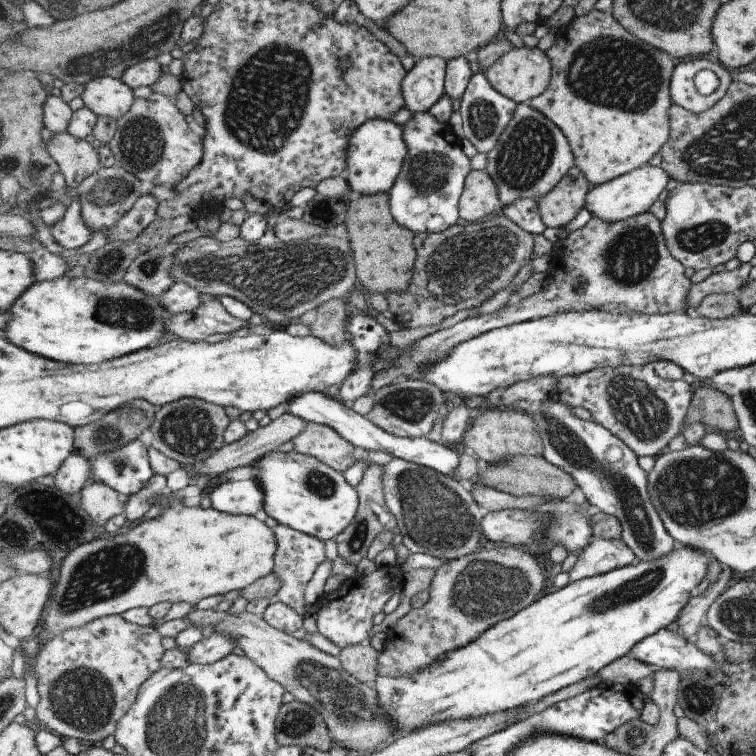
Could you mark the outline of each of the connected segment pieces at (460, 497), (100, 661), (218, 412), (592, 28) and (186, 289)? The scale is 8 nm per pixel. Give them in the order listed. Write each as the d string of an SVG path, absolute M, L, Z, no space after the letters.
M395 458L384 467L386 501L398 520L402 543L410 552L422 552L450 561L485 548L482 523L488 512L475 502L465 483L405 459Z
M120 615L94 620L85 627L45 641L40 645L36 661L29 665L37 674L40 694L40 702L34 708L36 718L64 739L78 738L85 746L99 745L107 736L114 734L120 720L132 710L143 684L162 669L165 651L163 636L156 627L138 626Z
M185 397L157 408L156 416L149 424L152 432L151 444L181 463L183 468L191 470L195 464L204 463L227 444L224 434L230 424L231 418L224 406L205 399Z
M593 8L586 15L579 15L565 26L561 26L555 35L553 44L545 50L551 66L553 66L553 76L547 90L535 96L529 102L522 102L534 106L543 114L546 114L561 130L571 143L574 155L576 156L576 165L588 176L592 186L597 186L603 183L608 183L610 180L616 179L618 176L631 172L633 169L643 167L657 152L668 143L669 137L672 136L672 129L670 124L670 108L674 102L672 100L670 84L672 83L672 76L678 64L675 64L673 57L665 51L654 47L652 44L641 40L636 34L629 32L617 20L612 11L602 11Z
M177 281L163 295L159 294L158 300L162 307L174 315L195 310L202 303L202 296L203 294L197 287Z

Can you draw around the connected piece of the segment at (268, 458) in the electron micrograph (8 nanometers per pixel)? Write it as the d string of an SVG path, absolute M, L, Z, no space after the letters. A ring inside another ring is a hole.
M275 449L270 453L267 453L262 459L258 459L256 462L256 467L258 468L256 471L256 475L254 478L260 483L264 492L264 505L263 505L263 516L265 518L271 518L277 522L277 525L285 525L295 530L298 530L302 533L307 533L308 535L320 538L321 540L329 540L329 538L334 539L338 534L341 534L355 519L360 507L360 493L356 489L356 487L351 486L347 480L345 480L345 476L341 471L333 468L332 465L328 465L324 463L322 460L319 460L319 457L305 454L299 452L297 450L290 452L281 452L281 450Z

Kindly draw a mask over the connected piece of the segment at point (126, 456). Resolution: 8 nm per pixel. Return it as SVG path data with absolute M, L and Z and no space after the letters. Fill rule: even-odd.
M138 439L119 451L89 460L92 464L93 481L106 482L121 494L122 498L141 492L155 474L148 447Z

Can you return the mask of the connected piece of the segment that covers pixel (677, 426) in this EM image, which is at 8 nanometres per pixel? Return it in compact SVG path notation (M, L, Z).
M654 363L642 365L621 365L620 367L603 367L593 369L578 375L565 375L555 377L556 385L550 397L557 401L563 401L571 408L581 406L588 410L593 422L603 425L614 435L617 435L638 456L652 456L657 458L657 452L661 452L681 430L681 424L689 412L689 406L695 398L695 390L687 380L677 379L670 381L660 377L656 373Z

